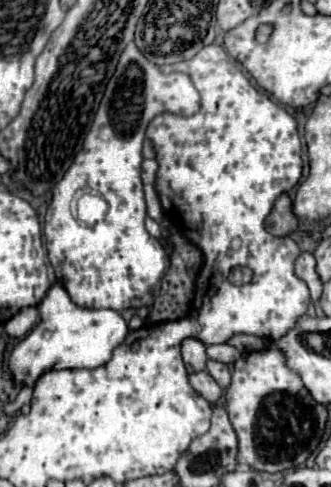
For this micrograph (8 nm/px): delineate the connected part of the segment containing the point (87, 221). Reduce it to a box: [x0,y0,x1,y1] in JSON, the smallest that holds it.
[44,42,200,310]

